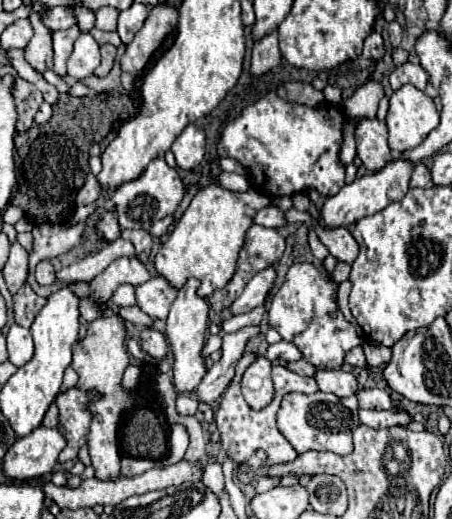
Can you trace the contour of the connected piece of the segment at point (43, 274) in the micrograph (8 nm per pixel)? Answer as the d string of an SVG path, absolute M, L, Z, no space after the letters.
M50 260L38 262L38 266L36 266L36 282L42 284L42 286L50 286L50 284L54 284L54 280L56 280L56 276L54 276L54 268L52 268Z

